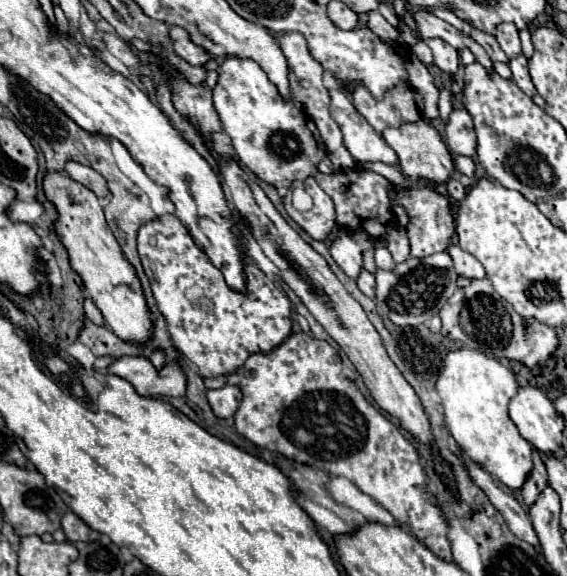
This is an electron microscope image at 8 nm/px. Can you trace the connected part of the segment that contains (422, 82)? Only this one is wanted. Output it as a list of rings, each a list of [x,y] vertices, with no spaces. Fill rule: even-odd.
[[[412,54],[406,60],[406,70],[410,74],[410,84],[416,88],[416,92],[424,100],[424,116],[430,120],[438,118],[438,86],[434,84],[434,78],[430,76],[428,68]]]

